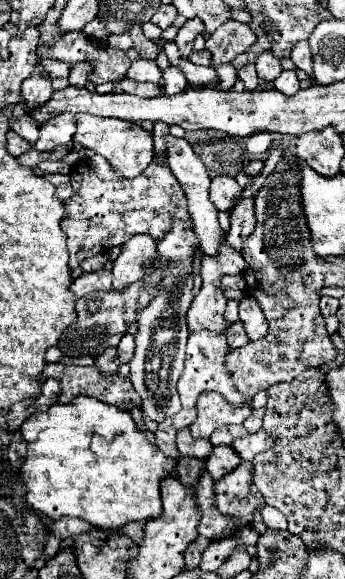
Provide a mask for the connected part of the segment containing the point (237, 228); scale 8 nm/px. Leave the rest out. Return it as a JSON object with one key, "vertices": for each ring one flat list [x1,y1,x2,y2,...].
{"vertices":[[243,200,231,210,231,230,227,234,227,244,241,254,243,240,253,232,253,228,255,228,253,200]]}

